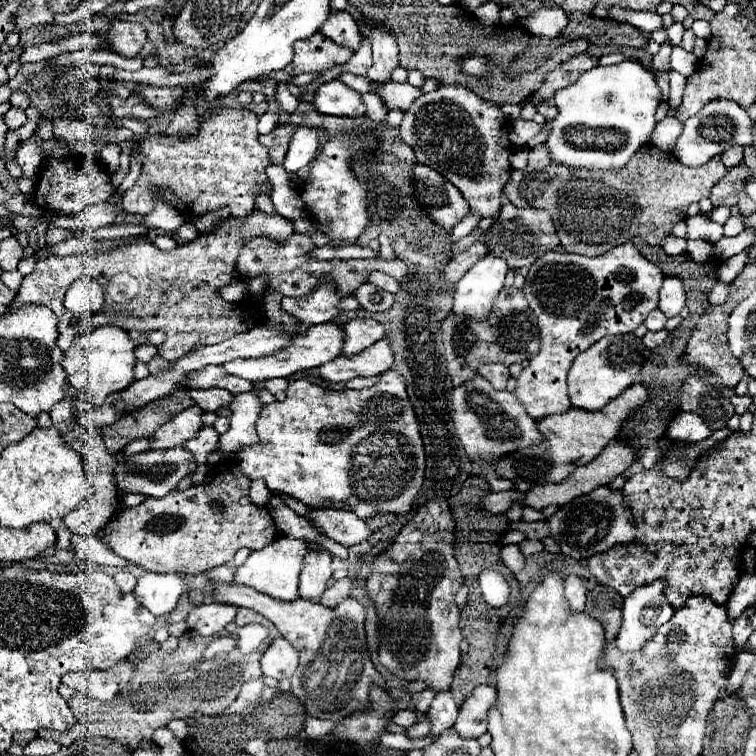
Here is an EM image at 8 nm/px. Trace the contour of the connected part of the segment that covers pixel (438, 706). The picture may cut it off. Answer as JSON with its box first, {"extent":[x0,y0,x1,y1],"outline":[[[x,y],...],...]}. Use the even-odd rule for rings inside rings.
{"extent":[428,690,456,735],"outline":[[[451,690],[438,693],[428,709],[428,717],[432,719],[432,733],[440,735],[444,729],[452,727],[456,722],[456,703]]]}

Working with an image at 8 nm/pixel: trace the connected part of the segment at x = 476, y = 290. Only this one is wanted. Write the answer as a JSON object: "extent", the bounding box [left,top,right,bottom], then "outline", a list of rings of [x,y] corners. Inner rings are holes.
{"extent":[452,253,508,319],"outline":[[[490,253],[482,257],[458,281],[452,313],[472,319],[488,317],[496,295],[504,287],[506,273],[508,273],[508,265],[502,257],[492,257]]]}

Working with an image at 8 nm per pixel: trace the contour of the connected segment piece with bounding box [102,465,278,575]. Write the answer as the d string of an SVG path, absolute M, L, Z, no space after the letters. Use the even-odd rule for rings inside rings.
M236 465L224 467L222 473L214 475L212 483L202 483L198 487L190 487L186 491L170 491L166 497L156 499L148 497L142 505L138 507L124 507L112 519L108 525L102 529L102 539L104 543L122 559L144 567L146 571L152 573L180 573L180 575L198 575L204 571L210 571L214 567L220 567L224 563L230 563L234 559L234 553L240 547L246 549L262 549L264 545L272 543L278 537L278 529L274 525L272 515L268 513L266 507L256 507L250 497L248 497L248 485L250 479L240 473ZM214 503L220 503L222 509L214 509Z

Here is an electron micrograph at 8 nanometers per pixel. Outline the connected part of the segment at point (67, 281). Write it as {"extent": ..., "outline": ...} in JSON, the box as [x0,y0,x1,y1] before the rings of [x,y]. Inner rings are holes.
{"extent":[10,209,294,361],"outline":[[[254,209],[248,217],[228,217],[218,223],[210,233],[200,233],[196,239],[174,247],[172,251],[160,251],[154,243],[136,239],[124,247],[106,253],[78,253],[70,257],[46,257],[38,259],[34,271],[22,279],[16,301],[10,311],[24,303],[48,305],[60,319],[58,323],[58,347],[66,351],[80,333],[88,333],[102,325],[116,325],[130,335],[142,335],[146,331],[164,331],[166,343],[160,347],[160,355],[168,361],[184,357],[198,345],[214,345],[250,327],[245,315],[256,310],[244,303],[226,303],[220,297],[224,285],[240,279],[234,263],[240,247],[254,235],[268,235],[276,241],[284,241],[294,231],[292,221],[278,213],[264,213]],[[80,275],[90,275],[104,287],[106,301],[94,315],[72,315],[64,309],[62,299],[72,281]]]}

